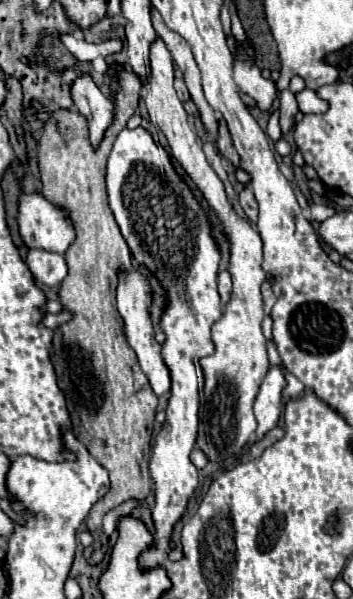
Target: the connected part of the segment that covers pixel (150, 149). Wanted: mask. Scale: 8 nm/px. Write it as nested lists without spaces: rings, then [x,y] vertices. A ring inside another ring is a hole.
[[[124,128],[118,134],[106,164],[106,190],[110,210],[134,260],[148,268],[166,292],[160,328],[166,334],[162,360],[170,370],[172,388],[166,422],[156,436],[150,460],[150,474],[156,484],[156,504],[152,508],[156,524],[154,544],[140,556],[142,568],[154,568],[166,562],[172,528],[198,488],[198,470],[190,462],[190,452],[196,442],[200,394],[204,388],[200,358],[212,354],[212,324],[222,316],[216,290],[222,252],[200,200],[176,172],[170,154],[152,140],[146,128]]]

